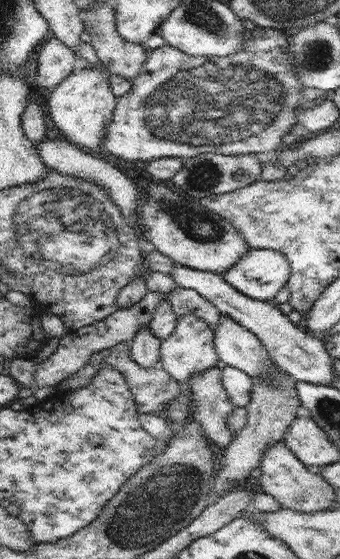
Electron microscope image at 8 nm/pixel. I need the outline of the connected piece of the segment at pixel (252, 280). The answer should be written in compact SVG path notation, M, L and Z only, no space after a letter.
M250 248L223 276L242 295L272 302L287 285L290 272L289 261L282 252Z

